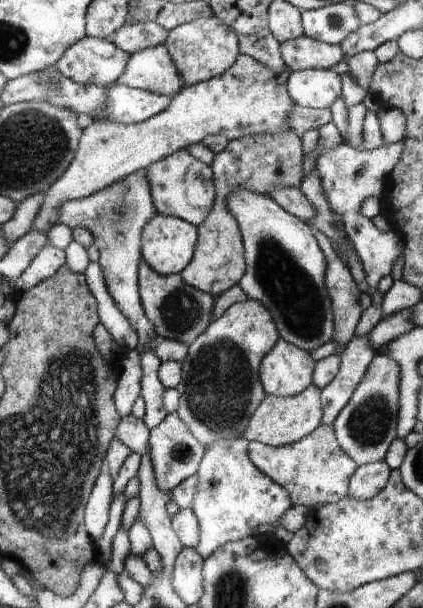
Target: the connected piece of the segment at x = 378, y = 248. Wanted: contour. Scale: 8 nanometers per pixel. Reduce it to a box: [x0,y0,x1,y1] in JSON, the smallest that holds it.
[317,141,405,295]

